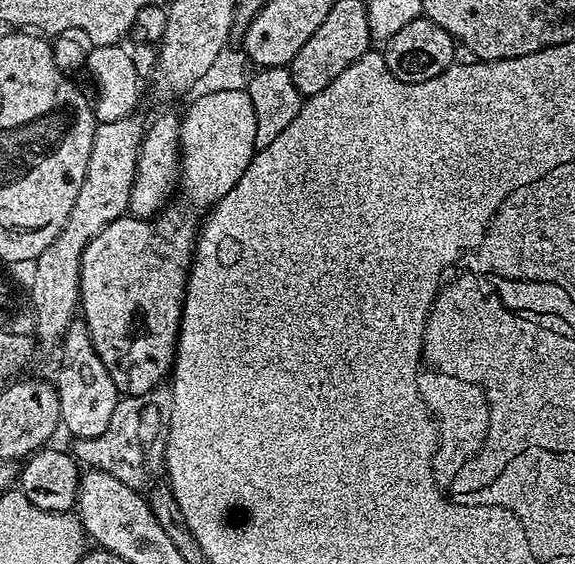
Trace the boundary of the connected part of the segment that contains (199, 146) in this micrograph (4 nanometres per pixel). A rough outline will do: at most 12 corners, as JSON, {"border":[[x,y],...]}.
{"border":[[245,88],[197,94],[180,197],[82,256],[80,317],[112,383],[174,368],[200,232],[256,152]]}

